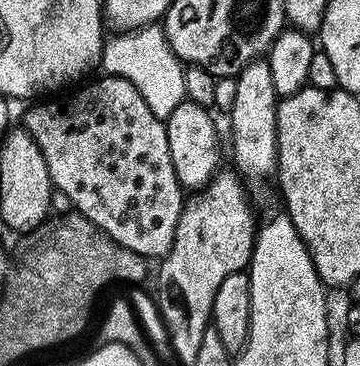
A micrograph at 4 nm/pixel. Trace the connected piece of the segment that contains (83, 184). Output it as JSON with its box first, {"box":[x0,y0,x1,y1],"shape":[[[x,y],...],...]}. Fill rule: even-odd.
{"box":[22,75,186,259],"shape":[[[113,75],[102,77],[66,101],[31,104],[34,106],[25,113],[22,123],[44,155],[53,188],[67,195],[78,213],[117,245],[147,259],[161,259],[175,241],[176,223],[186,202],[172,167],[166,125],[152,113],[132,83]]]}

